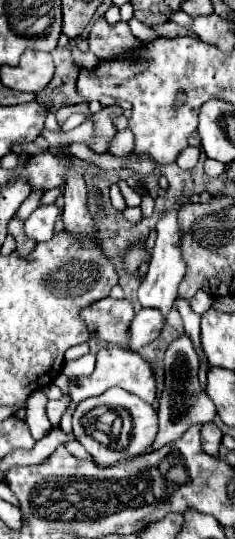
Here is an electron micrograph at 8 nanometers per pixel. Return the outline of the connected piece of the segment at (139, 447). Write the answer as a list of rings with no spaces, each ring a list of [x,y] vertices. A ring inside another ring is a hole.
[[[113,387],[99,397],[91,397],[91,399],[85,399],[79,403],[79,407],[73,415],[73,433],[83,443],[87,453],[97,461],[97,465],[109,467],[119,461],[137,457],[151,447],[151,443],[155,441],[155,435],[157,435],[157,409],[153,409],[149,403],[141,401],[137,395],[131,395],[119,387]],[[101,425],[111,427],[109,431],[105,431],[105,435],[109,435],[107,443],[97,441],[91,433]]]

